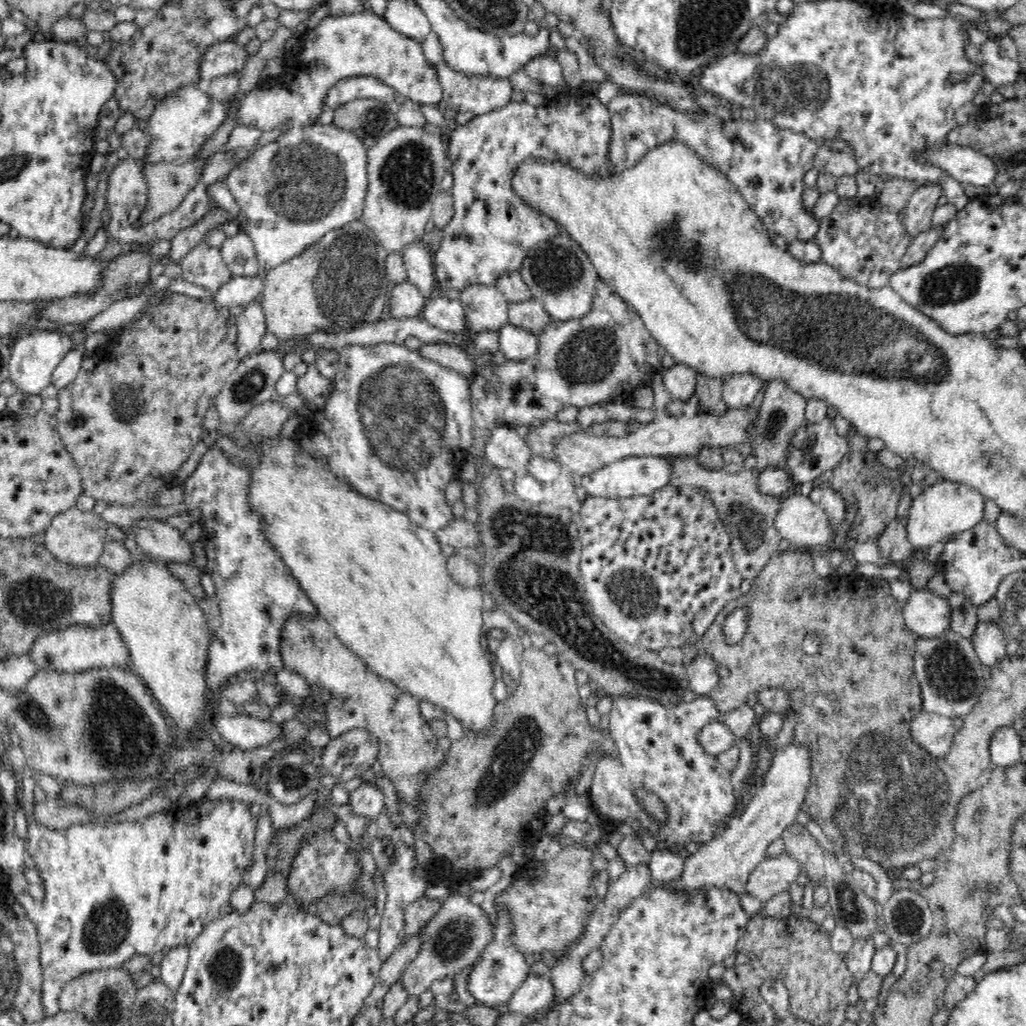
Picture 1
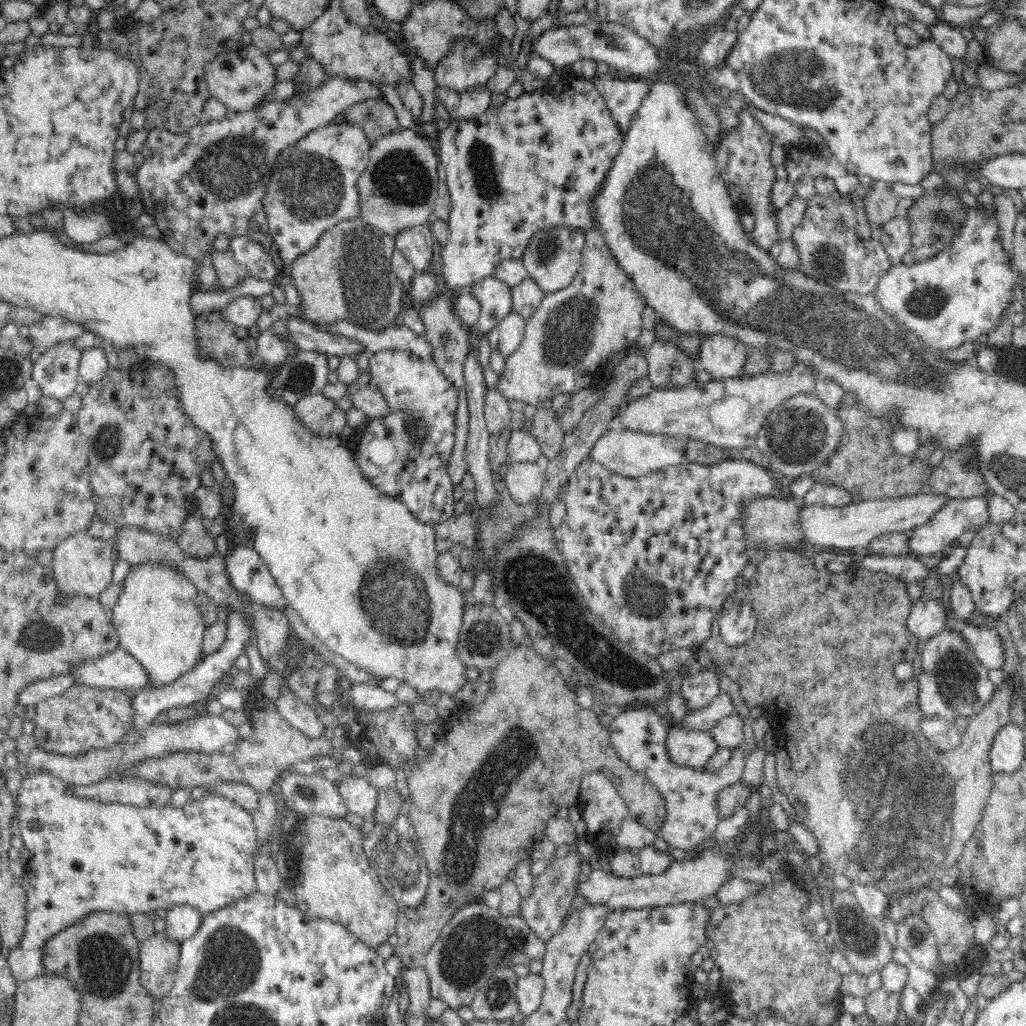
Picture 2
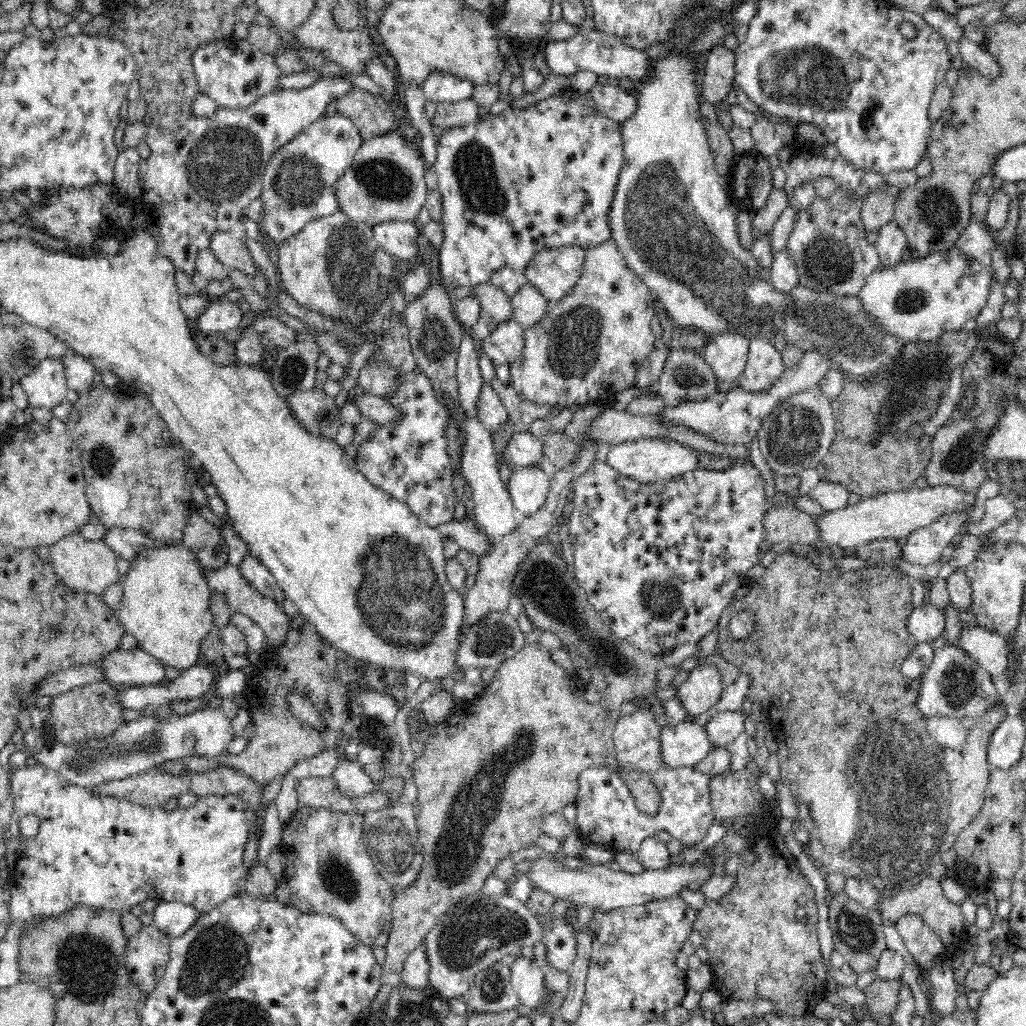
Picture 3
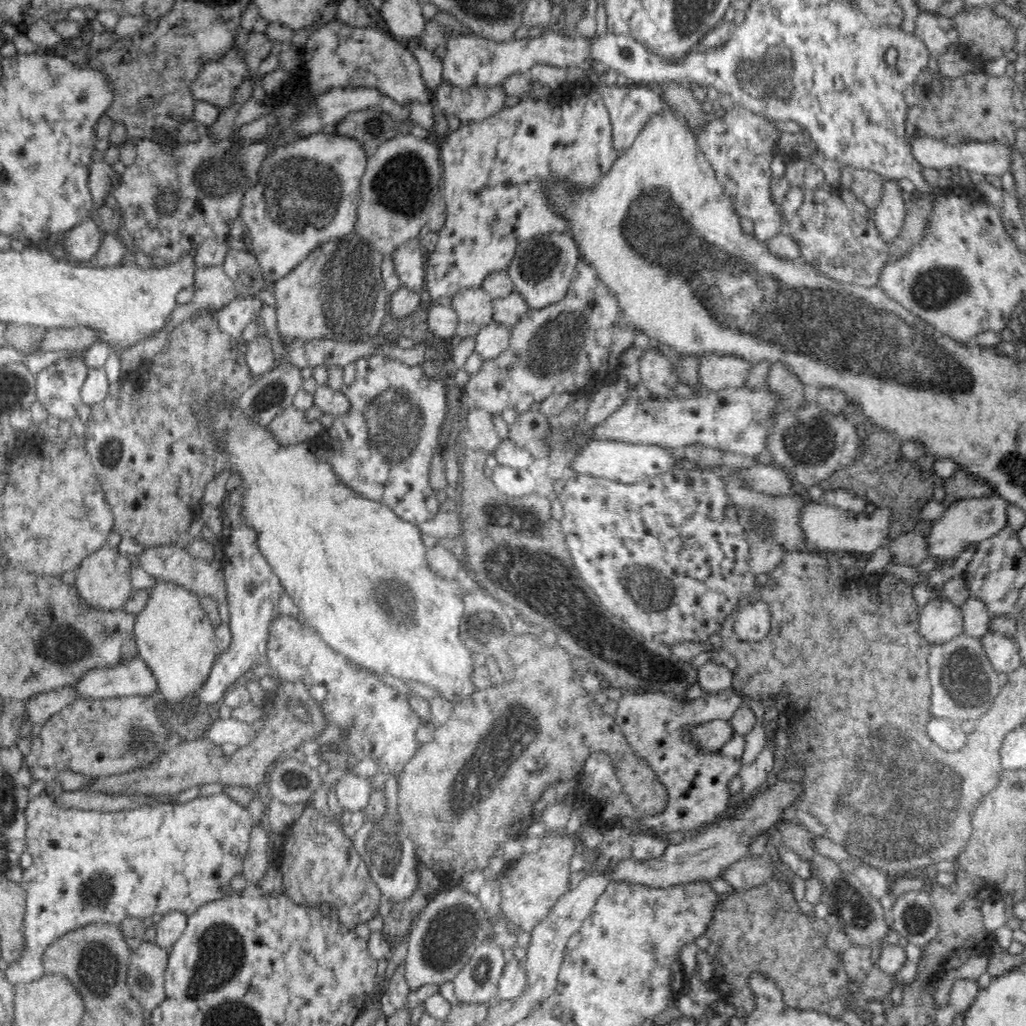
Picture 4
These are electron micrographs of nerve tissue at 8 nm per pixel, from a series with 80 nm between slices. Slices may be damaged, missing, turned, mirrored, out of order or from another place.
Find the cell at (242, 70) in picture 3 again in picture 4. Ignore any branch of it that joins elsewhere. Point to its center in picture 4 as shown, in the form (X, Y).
(217, 84)

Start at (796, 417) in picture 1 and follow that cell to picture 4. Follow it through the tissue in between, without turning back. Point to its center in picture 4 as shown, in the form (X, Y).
(783, 380)

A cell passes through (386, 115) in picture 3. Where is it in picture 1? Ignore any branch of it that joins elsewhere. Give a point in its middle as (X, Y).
(372, 119)

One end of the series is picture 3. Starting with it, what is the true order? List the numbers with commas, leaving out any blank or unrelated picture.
3, 2, 4, 1

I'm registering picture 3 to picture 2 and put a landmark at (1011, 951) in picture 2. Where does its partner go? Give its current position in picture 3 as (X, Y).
(1004, 938)

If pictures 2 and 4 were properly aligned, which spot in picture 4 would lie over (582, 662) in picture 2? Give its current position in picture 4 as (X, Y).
(590, 650)

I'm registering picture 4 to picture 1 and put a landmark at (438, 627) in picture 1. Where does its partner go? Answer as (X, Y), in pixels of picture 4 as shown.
(416, 614)

